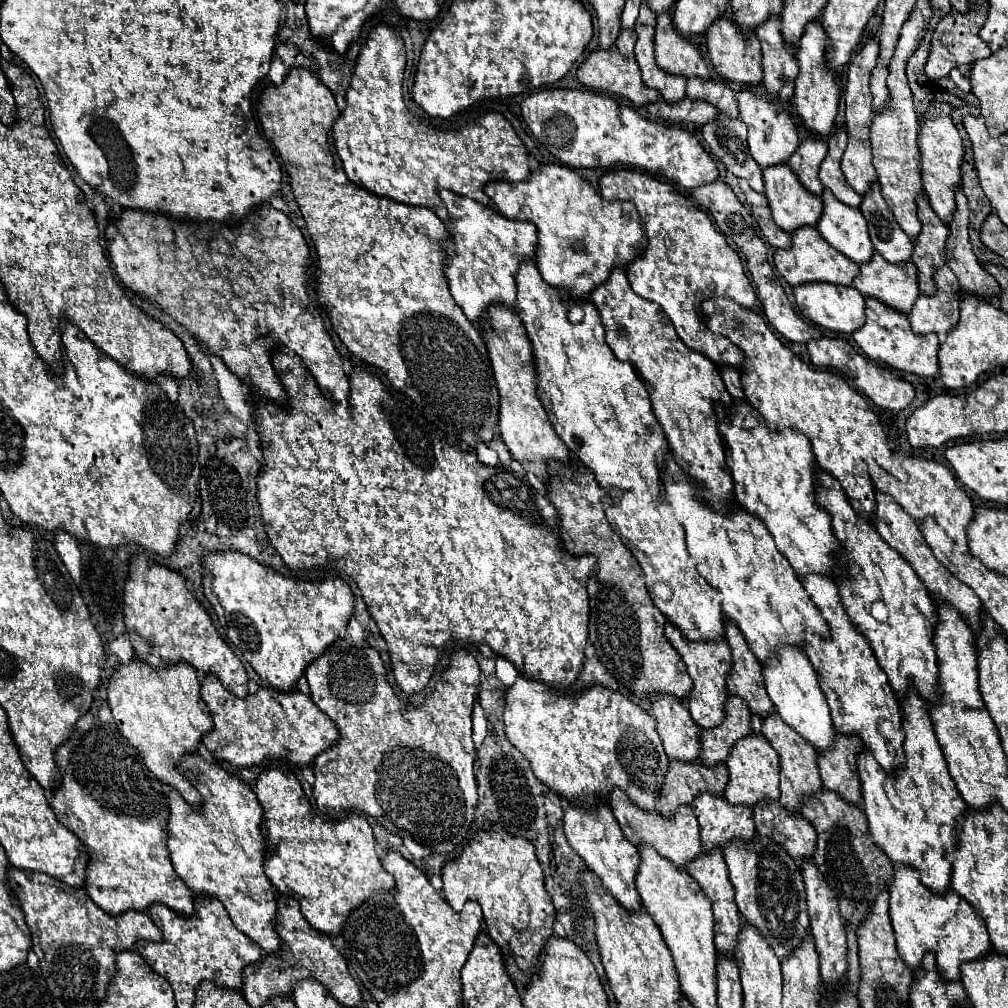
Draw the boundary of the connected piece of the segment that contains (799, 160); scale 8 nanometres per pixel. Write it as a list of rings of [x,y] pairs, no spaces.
[[[806,138],[800,142],[796,152],[790,156],[788,166],[800,178],[800,182],[816,196],[822,194],[822,184],[818,178],[818,168],[826,158],[828,146],[822,138]]]

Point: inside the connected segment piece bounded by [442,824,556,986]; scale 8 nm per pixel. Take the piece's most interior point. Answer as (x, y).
(500, 871)

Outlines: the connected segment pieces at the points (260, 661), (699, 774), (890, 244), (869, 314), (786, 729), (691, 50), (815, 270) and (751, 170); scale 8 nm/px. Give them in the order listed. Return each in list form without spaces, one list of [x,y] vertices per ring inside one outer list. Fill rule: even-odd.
[[[204,552],[202,556],[202,586],[208,602],[222,612],[222,628],[226,638],[238,648],[238,652],[250,662],[256,674],[274,686],[276,690],[292,690],[296,680],[304,674],[304,668],[330,646],[330,642],[346,636],[346,624],[354,610],[354,596],[350,586],[342,578],[322,578],[322,580],[306,580],[282,576],[274,568],[256,562],[254,558],[236,552]]]
[[[670,760],[664,784],[660,788],[658,810],[664,816],[670,816],[676,810],[676,806],[692,804],[692,800],[700,792],[712,792],[722,796],[726,782],[728,782],[728,768],[724,762],[706,768],[700,762]]]
[[[878,182],[870,184],[870,190],[862,198],[860,210],[868,222],[868,232],[876,252],[880,252],[892,264],[902,264],[912,258],[914,242],[898,226],[892,210],[882,198]]]
[[[866,298],[866,324],[856,330],[854,334],[856,344],[862,348],[862,352],[872,358],[872,360],[880,360],[890,364],[896,370],[902,372],[912,372],[918,376],[936,376],[938,374],[938,336],[936,334],[914,334],[908,322],[908,316],[900,310],[894,310],[890,306],[886,306],[884,302],[876,300],[876,298]]]
[[[770,712],[762,720],[762,734],[768,738],[772,748],[778,750],[780,756],[780,804],[788,810],[796,810],[802,802],[802,796],[814,794],[816,790],[822,788],[822,780],[816,766],[818,752],[798,732],[794,732],[786,722],[782,722],[778,712]]]
[[[668,12],[658,14],[656,36],[654,36],[656,64],[668,74],[698,76],[702,80],[710,78],[710,70],[700,54],[700,50],[682,34],[674,30],[672,16]]]
[[[802,226],[802,228],[794,230],[792,232],[792,248],[776,250],[774,264],[790,286],[798,286],[798,284],[806,284],[806,282],[830,282],[830,284],[850,286],[852,280],[860,274],[858,264],[852,262],[850,258],[846,258],[836,248],[832,248],[830,244],[826,244],[814,226]]]
[[[718,112],[712,122],[702,126],[702,136],[710,152],[724,162],[736,178],[744,178],[752,190],[764,192],[762,168],[754,162],[748,150],[746,124],[740,118],[728,118]]]

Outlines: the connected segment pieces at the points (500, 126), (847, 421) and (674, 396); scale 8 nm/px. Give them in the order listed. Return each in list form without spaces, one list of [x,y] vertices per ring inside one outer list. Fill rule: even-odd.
[[[378,24],[374,30],[370,30],[368,40],[358,54],[350,86],[346,90],[346,108],[340,112],[340,118],[332,126],[332,140],[336,152],[342,160],[346,176],[356,186],[402,204],[432,208],[438,214],[438,218],[446,222],[446,208],[442,206],[436,188],[452,190],[460,196],[468,196],[488,206],[490,198],[484,194],[486,182],[496,179],[518,182],[530,174],[528,152],[522,140],[516,136],[512,124],[498,112],[488,112],[460,130],[436,130],[432,126],[424,126],[418,120],[414,120],[414,116],[408,112],[402,100],[404,64],[406,64],[406,48],[402,36],[386,24]]]
[[[710,296],[702,302],[702,312],[706,326],[714,334],[726,336],[744,352],[740,380],[746,400],[758,408],[774,430],[792,426],[806,434],[816,462],[840,482],[854,512],[860,514],[860,518],[874,520],[874,486],[870,482],[866,460],[872,460],[898,480],[908,480],[908,476],[890,452],[886,434],[868,402],[852,390],[842,376],[806,366],[776,338],[758,312],[742,308],[724,296]]]
[[[622,266],[614,268],[610,278],[590,292],[590,300],[600,312],[606,328],[606,342],[614,356],[622,362],[628,358],[644,380],[652,410],[658,424],[664,428],[674,458],[682,458],[686,462],[686,472],[702,484],[700,496],[712,508],[718,508],[720,512],[730,510],[732,478],[724,460],[724,444],[718,434],[712,396],[718,396],[722,404],[730,404],[732,398],[718,374],[718,366],[678,338],[670,318],[656,302],[644,300],[630,290],[626,270]]]

